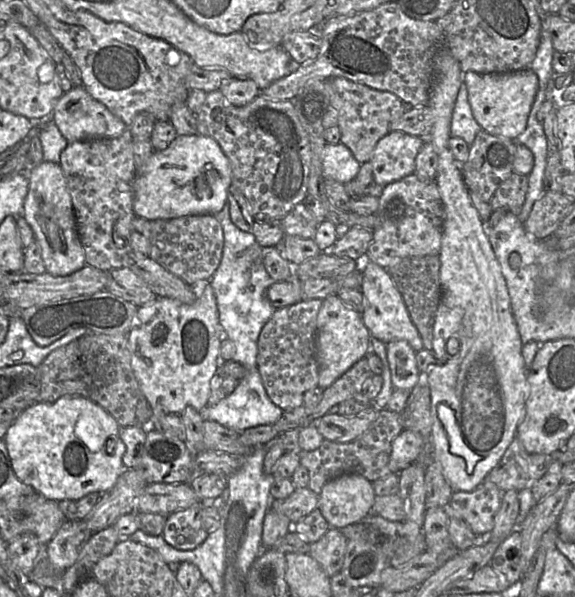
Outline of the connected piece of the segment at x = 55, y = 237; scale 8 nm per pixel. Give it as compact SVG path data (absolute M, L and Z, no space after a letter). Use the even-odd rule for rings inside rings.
M42 161L28 171L28 179L29 189L22 217L40 245L46 272L54 276L67 276L82 269L86 265L85 253L77 231L71 195L60 164Z

